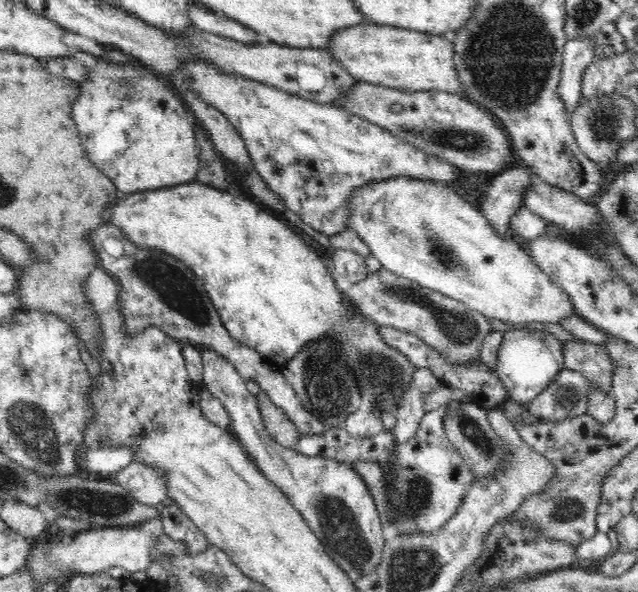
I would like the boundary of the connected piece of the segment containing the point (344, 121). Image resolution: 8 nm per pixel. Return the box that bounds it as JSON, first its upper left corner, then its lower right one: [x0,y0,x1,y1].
[167,61,470,236]

